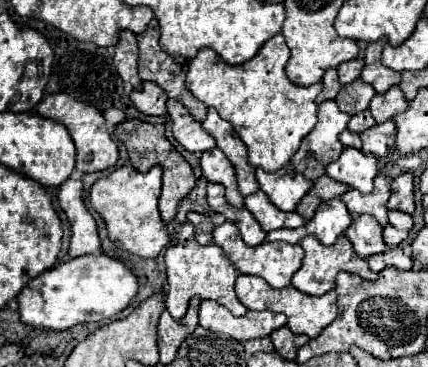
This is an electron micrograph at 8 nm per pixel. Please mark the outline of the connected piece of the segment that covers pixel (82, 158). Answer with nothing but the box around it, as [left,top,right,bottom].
[36,92,118,174]

